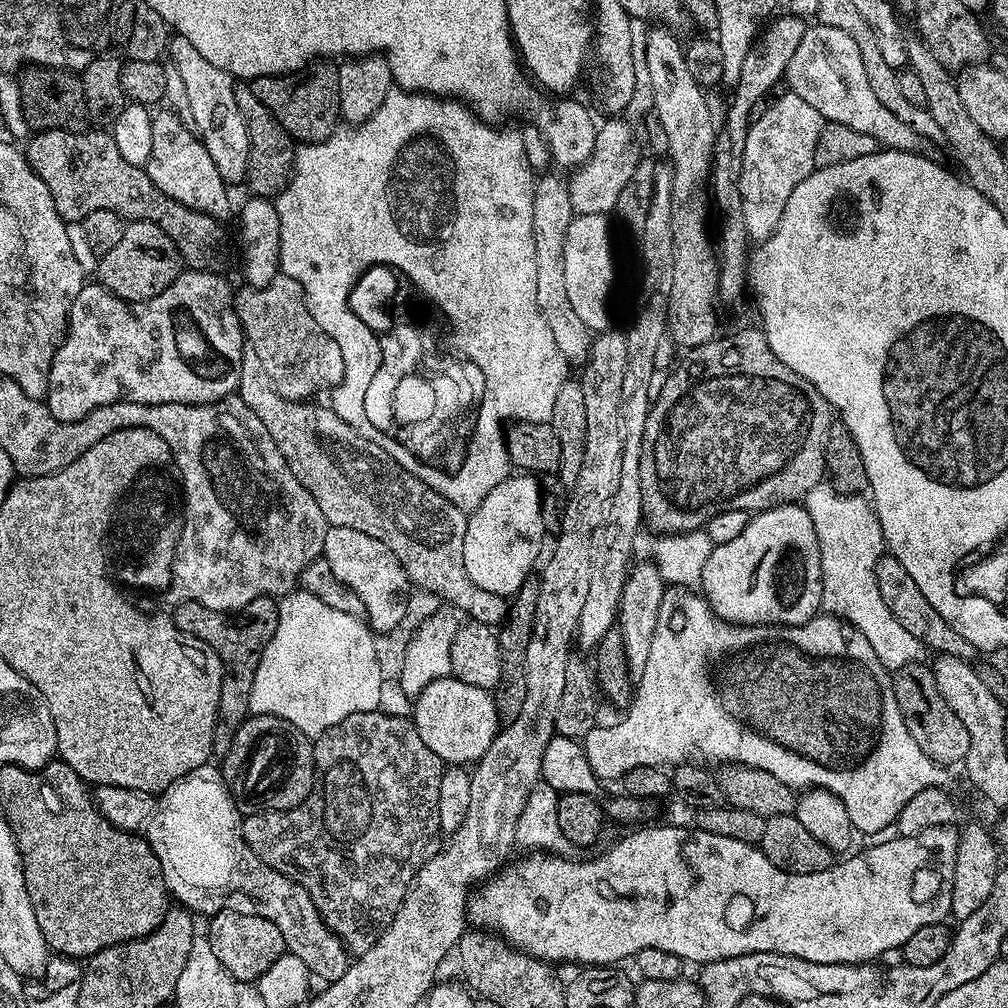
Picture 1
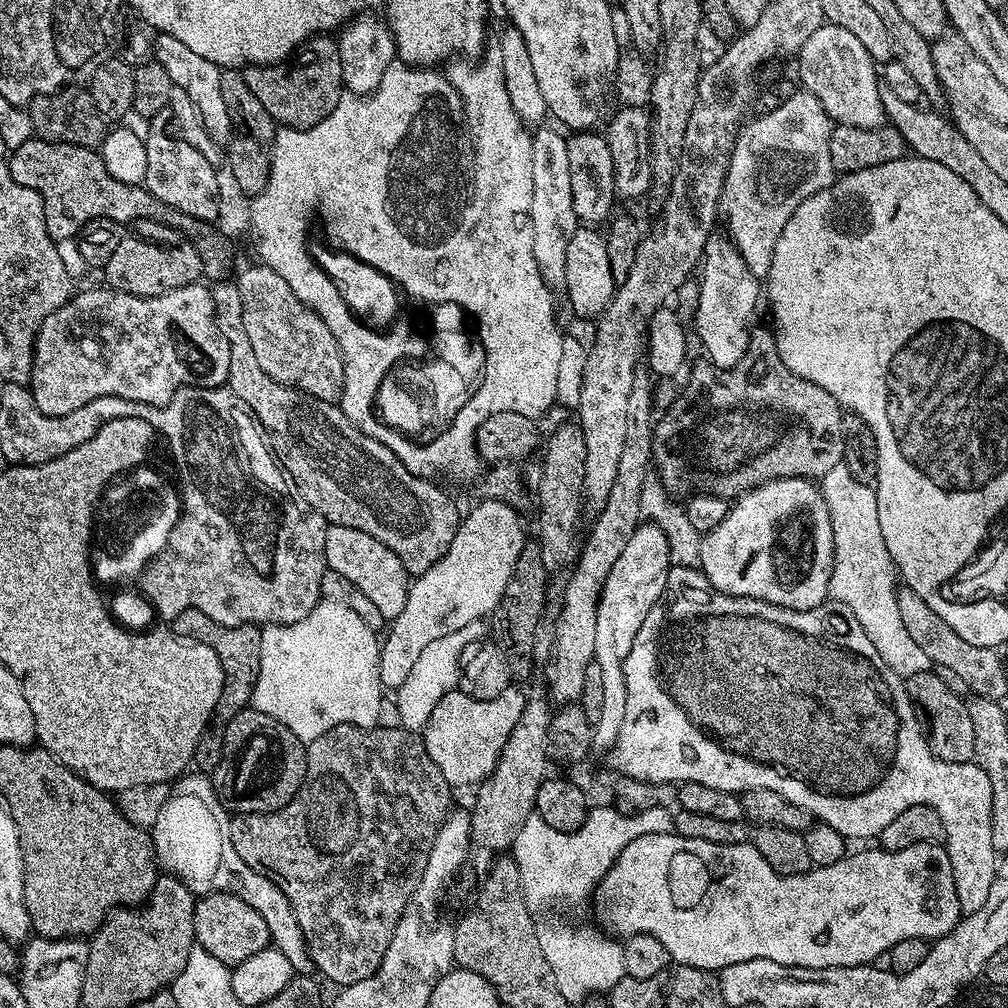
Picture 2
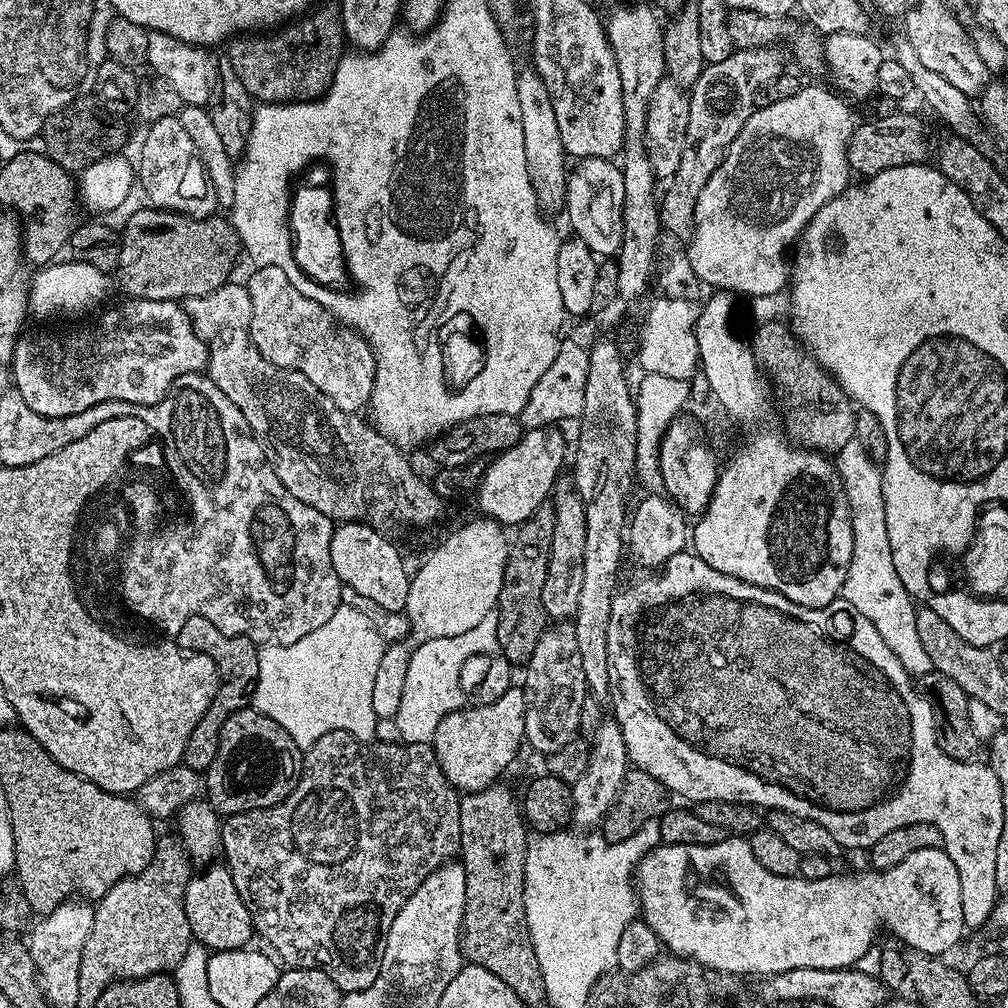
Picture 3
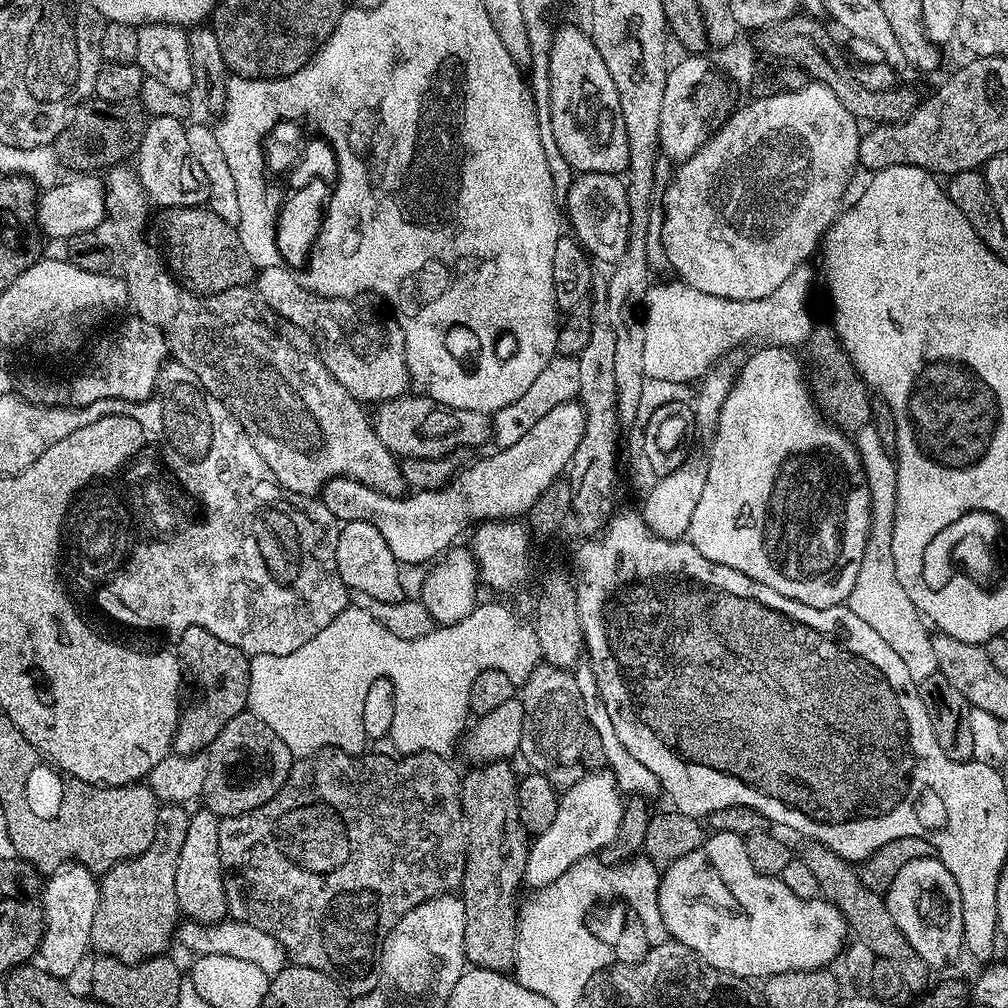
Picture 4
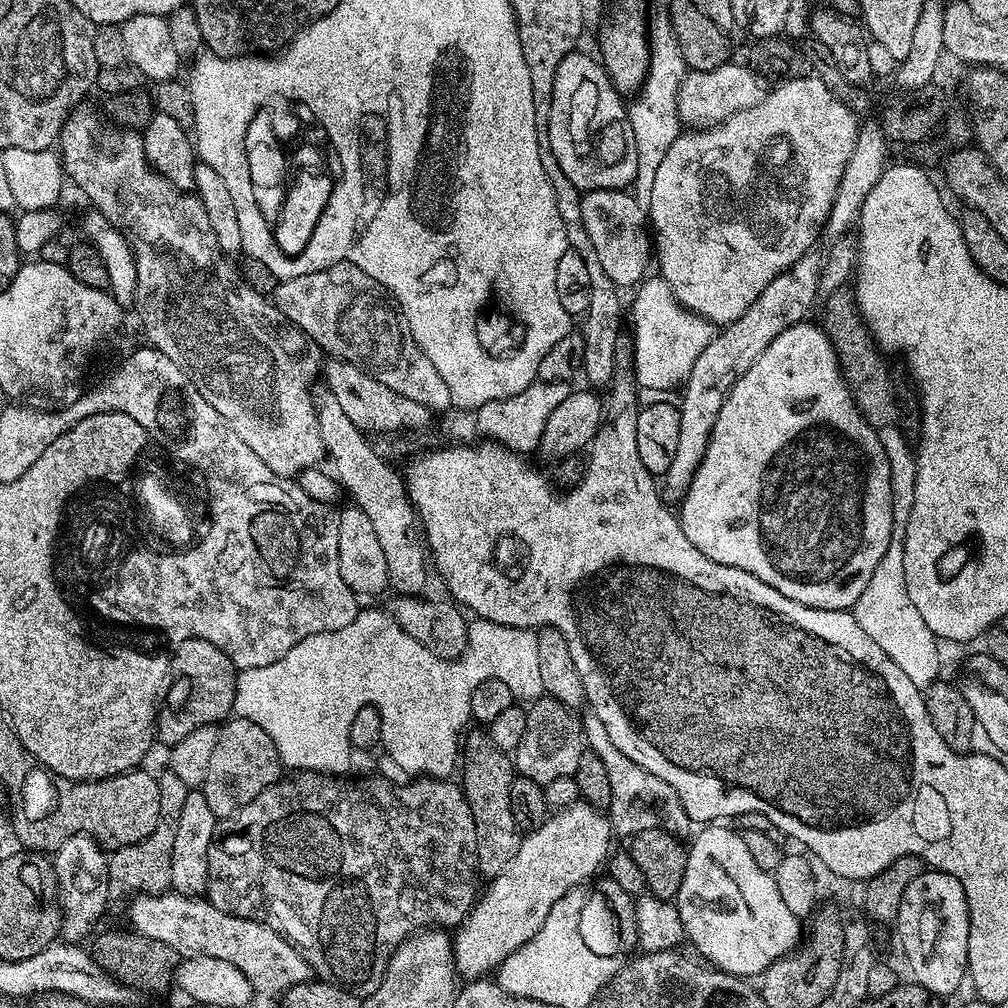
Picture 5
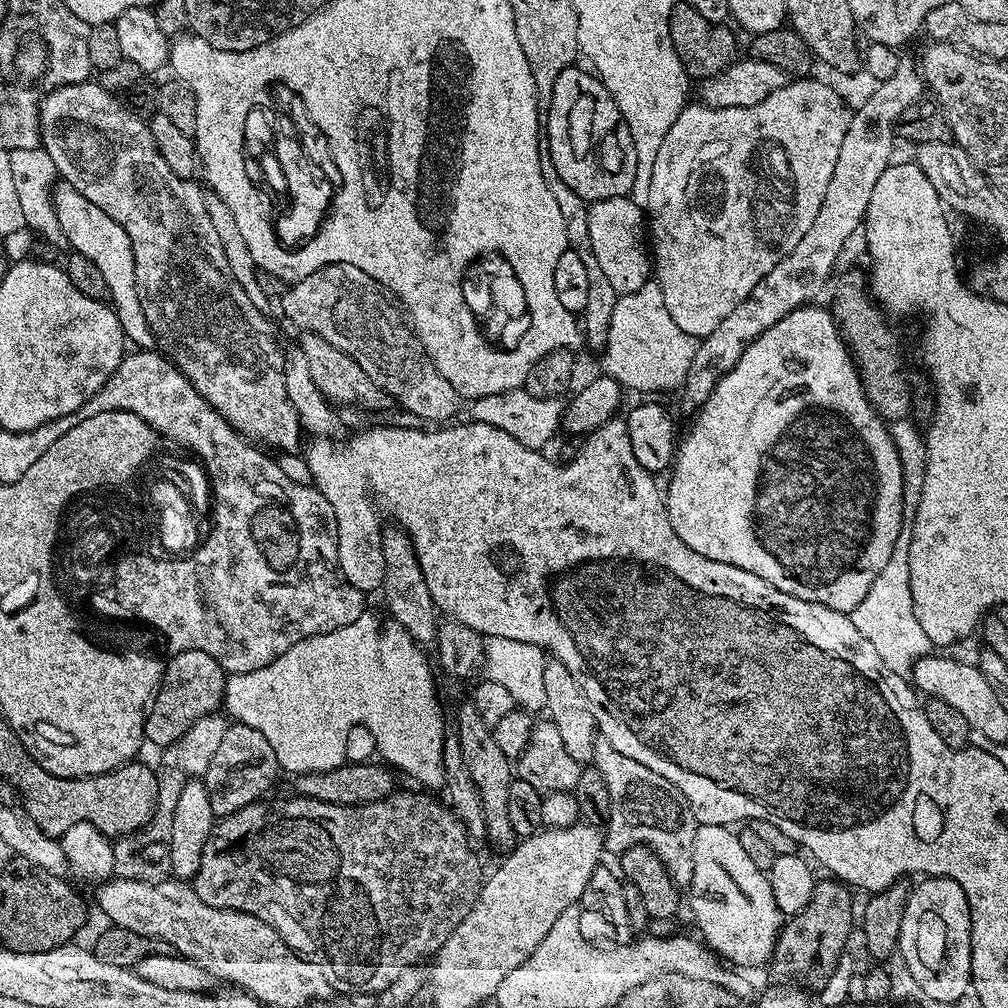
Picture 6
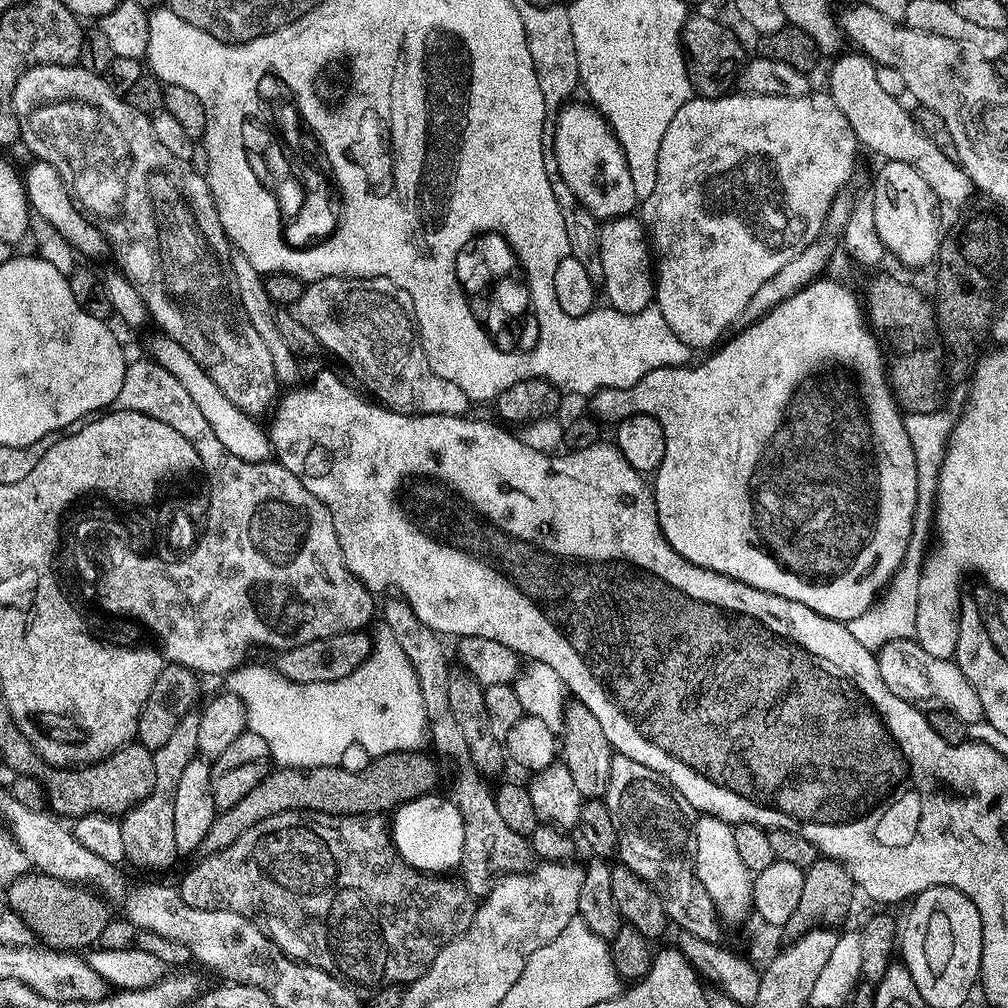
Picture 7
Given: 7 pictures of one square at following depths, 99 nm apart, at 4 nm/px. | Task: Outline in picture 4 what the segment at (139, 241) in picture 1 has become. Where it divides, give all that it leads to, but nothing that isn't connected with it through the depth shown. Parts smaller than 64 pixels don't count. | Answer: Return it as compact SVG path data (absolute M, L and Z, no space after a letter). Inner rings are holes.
M208 207L165 208L159 214L160 232L168 247L167 267L189 292L213 296L222 290L249 287L255 281L258 269L246 254L239 231Z

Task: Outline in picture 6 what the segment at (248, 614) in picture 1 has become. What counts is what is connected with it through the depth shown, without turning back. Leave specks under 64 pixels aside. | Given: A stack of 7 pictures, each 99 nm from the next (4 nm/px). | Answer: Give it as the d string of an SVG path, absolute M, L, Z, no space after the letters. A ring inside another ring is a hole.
M202 650L175 653L172 661L164 664L160 687L150 701L144 722L144 738L149 745L168 748L179 744L182 734L198 722L198 718L213 715L224 703L224 668L210 654Z

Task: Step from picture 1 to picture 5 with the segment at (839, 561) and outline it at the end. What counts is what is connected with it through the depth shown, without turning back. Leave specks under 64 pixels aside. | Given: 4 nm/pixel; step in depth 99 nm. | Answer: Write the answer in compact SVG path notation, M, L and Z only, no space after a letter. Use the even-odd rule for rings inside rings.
M895 423L879 429L882 450L886 452L886 462L890 468L890 486L892 487L892 533L890 546L886 546L886 554L874 566L874 574L870 574L870 582L866 582L866 590L858 594L858 602L854 606L854 615L858 626L870 634L870 639L886 650L886 658L910 678L910 682L920 684L920 668L936 668L940 664L940 648L938 637L932 633L930 626L922 622L922 614L918 614L914 602L910 602L910 590L906 590L906 566L902 566L904 539L906 538L906 522L910 522L910 510L914 506L914 482L916 481L916 458L913 445L896 429Z

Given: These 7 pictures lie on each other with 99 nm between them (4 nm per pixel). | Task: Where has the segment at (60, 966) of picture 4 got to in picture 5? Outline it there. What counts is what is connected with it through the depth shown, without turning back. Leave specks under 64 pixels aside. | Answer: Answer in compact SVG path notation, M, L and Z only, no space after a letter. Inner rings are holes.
M71 836L62 842L62 846L55 849L51 857L52 869L56 872L56 891L60 902L61 918L60 930L63 939L68 942L84 942L93 935L92 927L100 920L100 915L104 912L104 907L108 904L108 891L110 885L108 882L108 856L105 849L90 836Z

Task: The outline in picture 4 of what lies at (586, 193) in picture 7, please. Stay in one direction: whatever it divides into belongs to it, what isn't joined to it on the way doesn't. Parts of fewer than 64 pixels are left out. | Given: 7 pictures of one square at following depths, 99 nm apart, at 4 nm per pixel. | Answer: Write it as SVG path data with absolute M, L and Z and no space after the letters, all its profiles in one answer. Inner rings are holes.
M568 24L565 28L562 26L556 28L556 37L552 40L552 49L550 50L550 110L552 111L552 121L554 122L554 138L558 142L558 150L562 150L562 158L566 158L566 162L570 162L573 173L589 172L590 174L624 174L628 171L628 163L630 162L630 142L626 138L626 122L622 122L622 106L618 102L618 90L614 90L614 78L610 78L610 70L606 70L606 62L602 62L602 54L598 54L598 46L594 46L591 35L587 31L584 32L574 25Z

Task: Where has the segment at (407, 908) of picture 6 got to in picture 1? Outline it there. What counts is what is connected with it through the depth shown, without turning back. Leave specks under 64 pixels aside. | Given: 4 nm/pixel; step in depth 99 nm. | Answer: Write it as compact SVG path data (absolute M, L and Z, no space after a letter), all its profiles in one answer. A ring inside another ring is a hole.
M384 711L350 714L342 718L342 722L330 726L323 734L315 737L316 781L312 784L311 794L298 806L285 812L252 812L245 815L248 817L243 817L240 825L240 833L244 835L250 850L254 850L254 854L258 854L258 858L262 858L266 866L278 870L283 876L288 876L294 883L300 884L308 891L324 921L353 957L370 950L376 939L386 930L394 914L398 914L398 906L402 906L402 898L406 898L408 887L415 880L418 870L428 861L430 853L437 847L436 836L441 835L438 822L438 786L442 786L442 774L446 765L438 758L438 754L434 754L434 750L430 750L430 746L426 746L426 742L422 742L422 737L419 736L416 725L411 719L403 720L400 716L391 716Z

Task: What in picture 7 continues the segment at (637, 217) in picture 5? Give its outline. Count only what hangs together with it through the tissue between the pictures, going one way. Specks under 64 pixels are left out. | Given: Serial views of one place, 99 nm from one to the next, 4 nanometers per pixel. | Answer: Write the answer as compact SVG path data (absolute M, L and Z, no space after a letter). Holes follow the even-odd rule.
M635 215L618 216L600 224L600 257L605 282L602 292L620 314L638 314L654 300L654 260L643 223Z

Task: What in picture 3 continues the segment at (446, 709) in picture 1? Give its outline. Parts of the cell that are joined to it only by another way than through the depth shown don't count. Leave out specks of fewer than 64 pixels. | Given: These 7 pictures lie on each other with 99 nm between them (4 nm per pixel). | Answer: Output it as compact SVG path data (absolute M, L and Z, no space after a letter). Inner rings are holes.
M514 686L498 702L472 704L446 714L430 741L446 778L461 793L477 792L497 783L525 743L526 702L523 687Z

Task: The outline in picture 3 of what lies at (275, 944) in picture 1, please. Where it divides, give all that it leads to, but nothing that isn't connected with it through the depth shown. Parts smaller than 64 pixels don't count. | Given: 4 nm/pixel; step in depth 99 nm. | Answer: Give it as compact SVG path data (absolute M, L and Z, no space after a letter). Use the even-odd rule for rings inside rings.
M212 862L205 868L208 868L205 872L197 871L189 879L184 891L186 922L190 922L193 941L212 952L243 948L251 941L248 939L254 936L252 909L238 894L238 886L234 886L234 878L228 867Z

